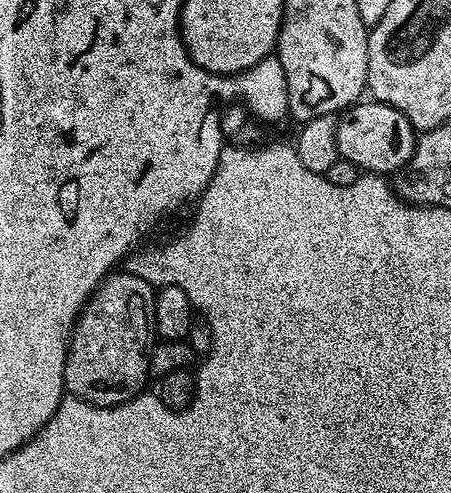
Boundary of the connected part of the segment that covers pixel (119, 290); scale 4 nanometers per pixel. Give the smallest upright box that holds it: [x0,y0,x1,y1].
[64,274,156,407]

